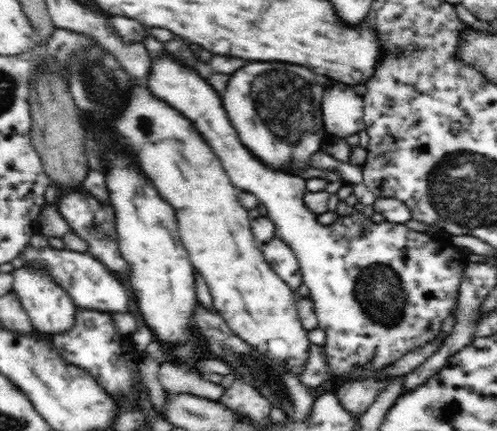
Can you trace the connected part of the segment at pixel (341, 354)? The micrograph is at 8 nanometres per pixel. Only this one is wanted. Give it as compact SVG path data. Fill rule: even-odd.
M164 54L152 60L152 72L148 74L146 86L154 92L154 96L192 120L196 130L220 159L231 183L240 191L254 194L266 207L267 217L275 226L275 236L294 252L303 283L310 289L318 328L326 334L323 347L333 376L347 378L354 367L380 370L440 335L441 324L452 314L459 299L459 284L470 263L465 250L460 250L451 243L450 235L436 234L434 239L430 239L425 235L426 232L408 229L404 224L388 220L374 223L359 211L339 216L334 224L324 226L304 203L307 180L296 174L278 172L258 160L237 137L236 129L228 120L218 92L208 82L204 82L196 74L196 70L184 68L174 60L172 54Z

